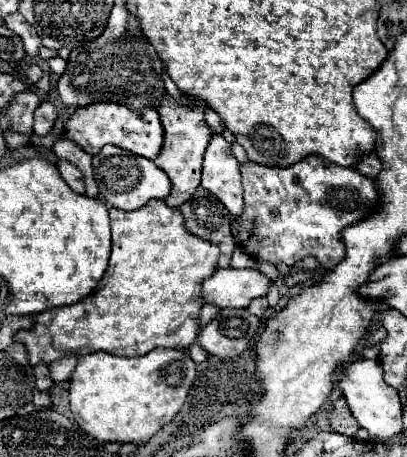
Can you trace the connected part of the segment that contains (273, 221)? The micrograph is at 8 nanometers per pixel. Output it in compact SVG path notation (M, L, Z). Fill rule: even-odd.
M308 155L308 157L304 157L302 161L298 161L298 163L290 165L290 167L268 167L268 165L256 165L256 163L252 163L252 161L246 161L246 163L240 165L240 173L242 173L242 189L244 189L244 211L242 211L240 217L232 219L232 235L234 235L234 241L236 241L236 245L238 245L244 253L248 253L252 259L256 259L256 261L266 261L266 263L272 263L272 265L276 265L276 263L294 265L296 261L300 261L300 259L312 255L312 257L318 259L320 267L332 269L332 267L344 257L344 245L342 245L342 241L340 241L340 231L342 231L344 227L348 227L350 223L364 219L364 217L372 211L372 207L376 205L376 201L378 201L378 191L376 191L376 185L374 185L372 179L368 179L368 177L356 173L356 169L352 169L352 167L334 165L334 163L326 161L326 159L320 157L320 155Z

